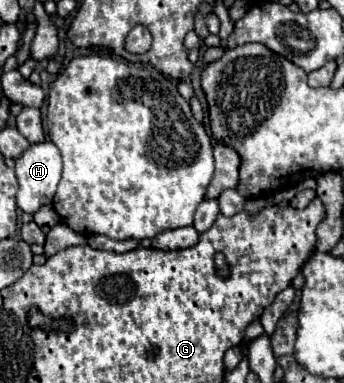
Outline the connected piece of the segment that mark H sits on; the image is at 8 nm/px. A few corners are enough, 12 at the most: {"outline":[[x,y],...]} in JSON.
{"outline":[[32,144],[16,160],[22,212],[52,204],[62,178],[58,148]]}

